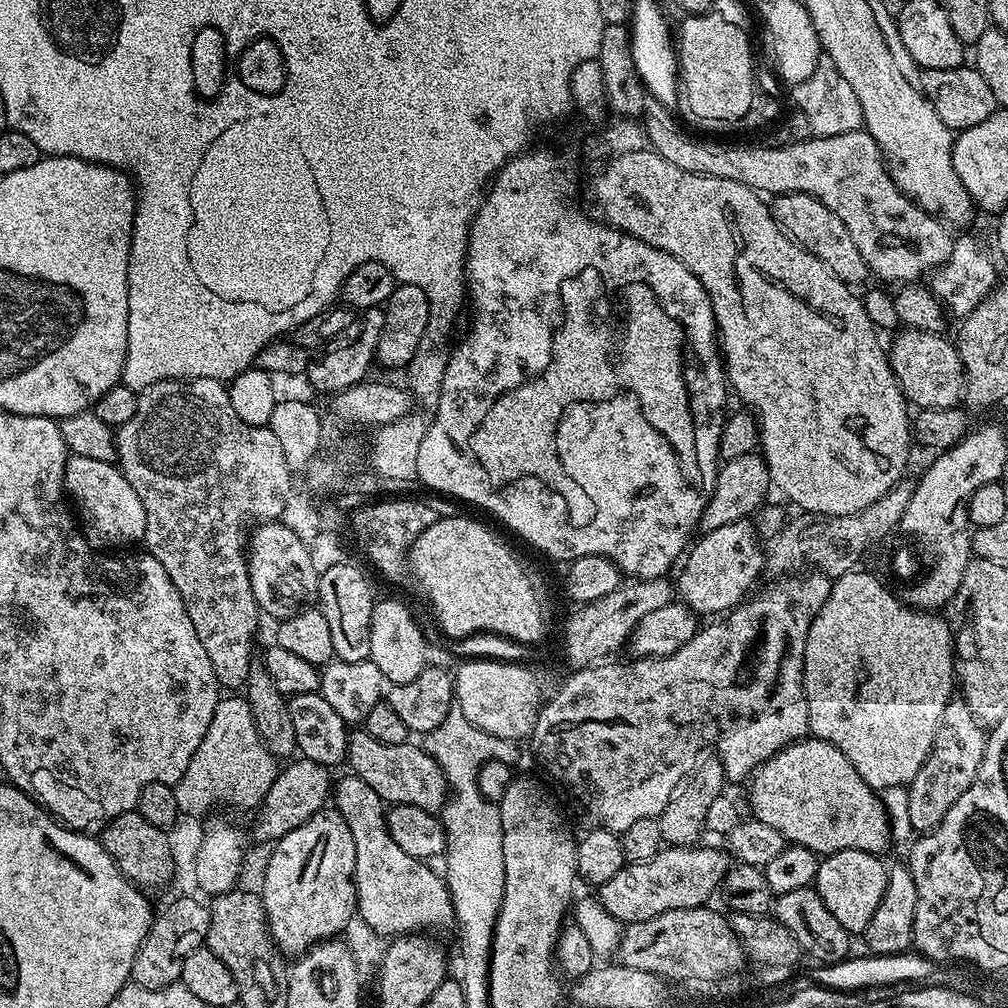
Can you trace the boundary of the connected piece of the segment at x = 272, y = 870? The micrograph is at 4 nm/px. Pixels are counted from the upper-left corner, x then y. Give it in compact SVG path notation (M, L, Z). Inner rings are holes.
M328 806L316 812L298 830L290 830L282 839L275 841L268 865L264 868L264 885L258 888L268 919L268 934L281 953L292 958L308 951L321 938L336 938L351 922L356 910L356 879L354 878L354 838L350 838L350 826L342 822L342 814Z

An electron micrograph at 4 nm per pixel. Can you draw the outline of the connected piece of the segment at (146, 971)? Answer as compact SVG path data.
M180 896L172 900L164 909L155 913L138 954L134 954L131 983L146 990L162 990L177 983L182 974L182 962L194 950L205 947L210 930L209 905L192 896Z

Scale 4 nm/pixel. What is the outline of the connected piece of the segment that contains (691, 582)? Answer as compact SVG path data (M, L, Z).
M743 519L733 524L727 524L726 526L718 526L718 530L710 530L709 532L703 533L687 549L686 555L682 560L684 569L681 570L680 577L675 577L674 588L678 593L679 599L688 609L696 613L697 617L712 618L715 617L712 616L715 612L720 612L719 614L731 612L737 604L741 603L751 593L748 591L751 590L752 583L759 578L760 572L762 576L762 573L765 571L765 549L763 547L760 549L760 544L756 541L757 533L754 531L754 528L754 533L752 533L752 528L748 523L749 521L747 519Z

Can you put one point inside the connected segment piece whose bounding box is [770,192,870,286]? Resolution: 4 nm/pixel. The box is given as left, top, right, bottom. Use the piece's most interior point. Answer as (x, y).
(818, 230)

